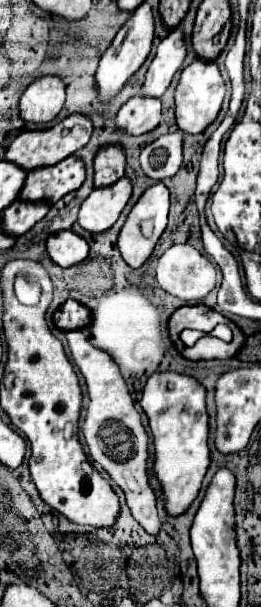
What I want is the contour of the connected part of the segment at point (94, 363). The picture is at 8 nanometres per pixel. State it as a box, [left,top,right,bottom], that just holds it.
[65,331,161,535]

